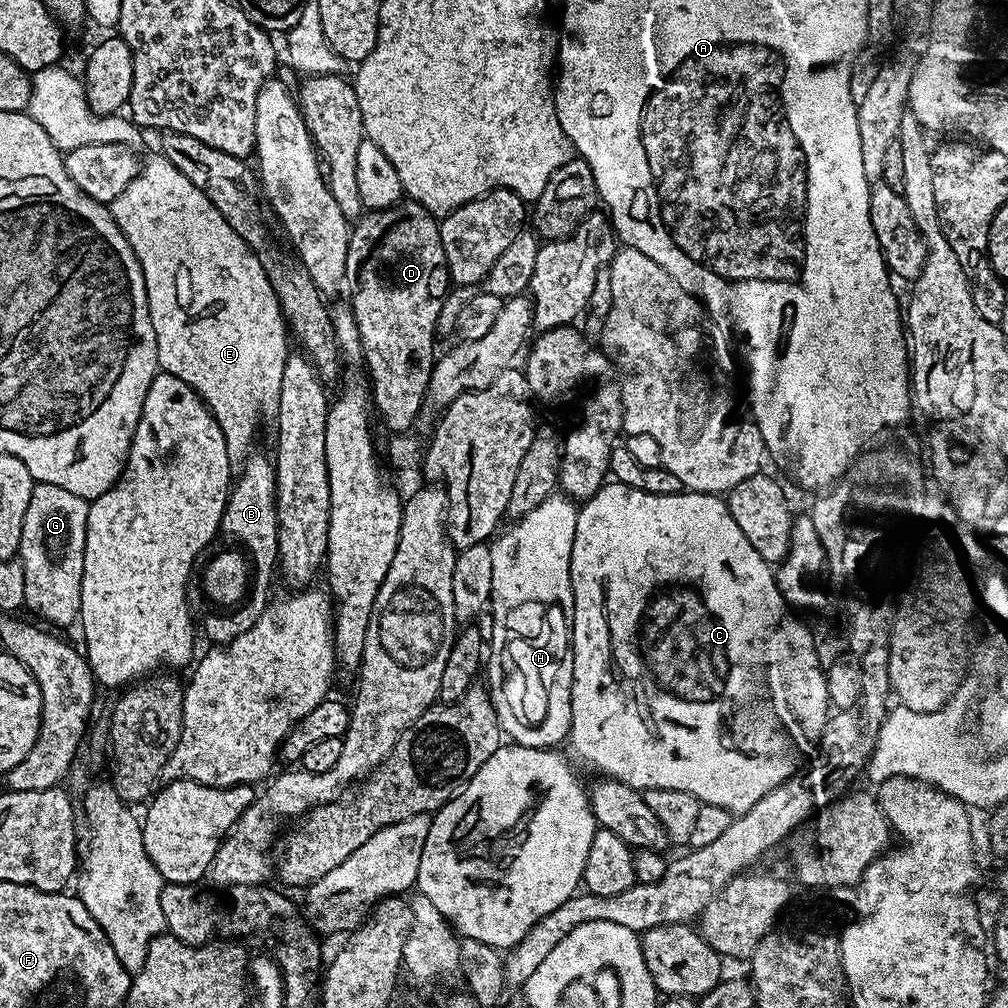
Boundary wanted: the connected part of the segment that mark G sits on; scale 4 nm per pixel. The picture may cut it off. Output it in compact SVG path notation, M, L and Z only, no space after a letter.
M33 483L30 506L26 506L26 522L22 522L22 542L18 553L18 559L25 569L27 578L24 608L37 612L42 619L49 620L52 624L75 625L80 615L80 587L84 573L88 506L89 501L78 498L78 494L70 494L70 490L62 490L62 486Z

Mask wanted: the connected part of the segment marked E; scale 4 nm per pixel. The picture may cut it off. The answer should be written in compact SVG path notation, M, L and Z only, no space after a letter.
M156 154L156 157L149 164L147 161L141 167L138 175L126 185L122 190L122 194L119 194L116 200L111 203L110 211L114 222L118 222L122 234L126 234L126 242L130 242L130 246L142 266L142 274L146 282L148 313L156 335L157 365L163 371L174 374L174 378L182 378L182 382L189 384L202 397L204 405L211 410L212 417L215 418L218 426L224 431L228 456L234 462L243 461L253 451L252 443L256 440L256 427L259 426L264 412L275 413L280 391L282 390L282 370L286 370L286 362L290 355L290 349L288 349L290 334L286 329L284 313L280 311L280 303L276 297L276 292L270 286L258 258L251 248L246 246L246 242L242 242L242 238L238 238L238 234L234 234L230 222L226 222L226 218L222 218L222 214L218 214L214 202L210 202L210 198L206 198L206 194L202 194L202 190L198 190L198 186L194 186L194 182L190 182L190 178L186 178L186 174L182 174L182 170L175 168L169 160L165 160L163 155L160 154Z

